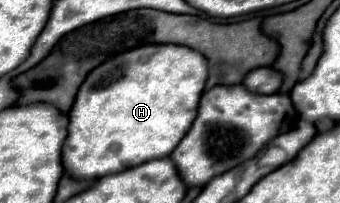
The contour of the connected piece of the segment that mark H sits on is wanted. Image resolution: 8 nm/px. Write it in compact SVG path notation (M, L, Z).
M174 44L140 46L94 68L68 114L68 136L62 146L66 174L76 180L96 180L170 156L196 118L206 76L206 58Z

